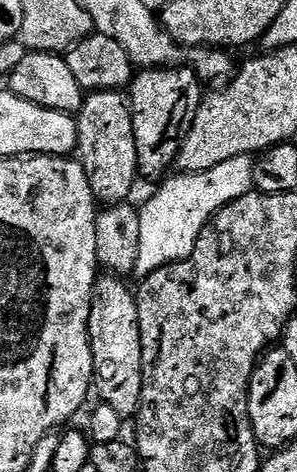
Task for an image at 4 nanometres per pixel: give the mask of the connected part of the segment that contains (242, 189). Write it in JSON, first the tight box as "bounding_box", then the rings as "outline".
{"bounding_box":[134,155,254,279],"outline":[[[240,155],[203,173],[182,172],[177,177],[170,176],[164,180],[160,184],[161,189],[138,212],[139,250],[134,274],[142,279],[167,264],[190,256],[199,233],[213,215],[231,201],[239,200],[254,190],[254,162],[252,156]]]}

